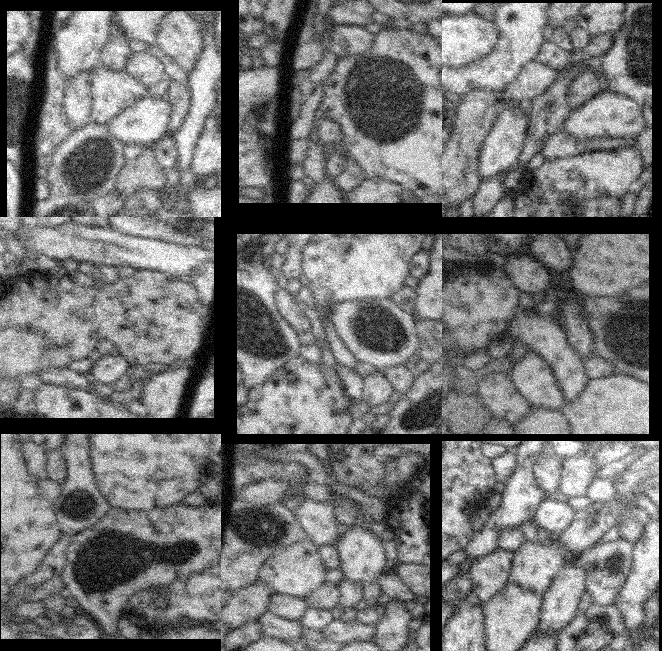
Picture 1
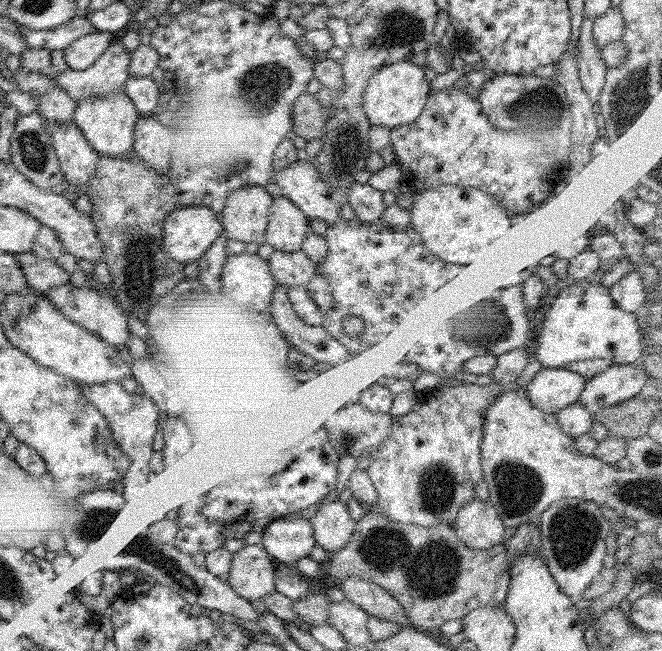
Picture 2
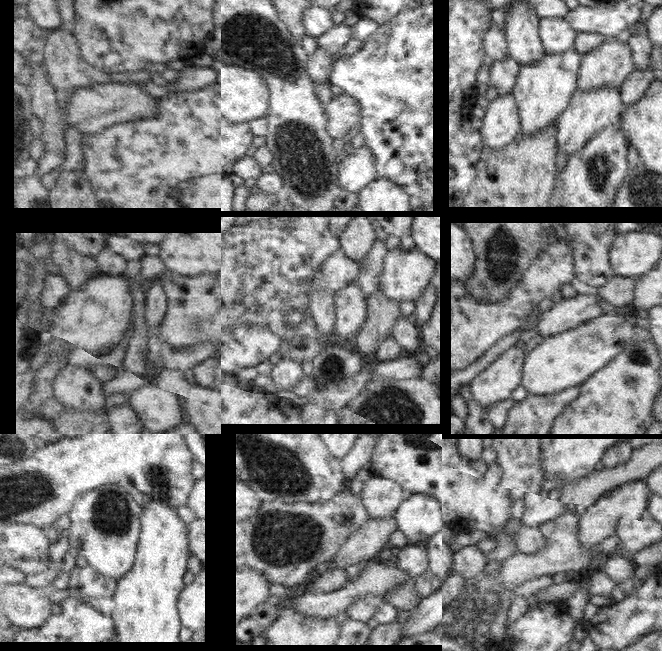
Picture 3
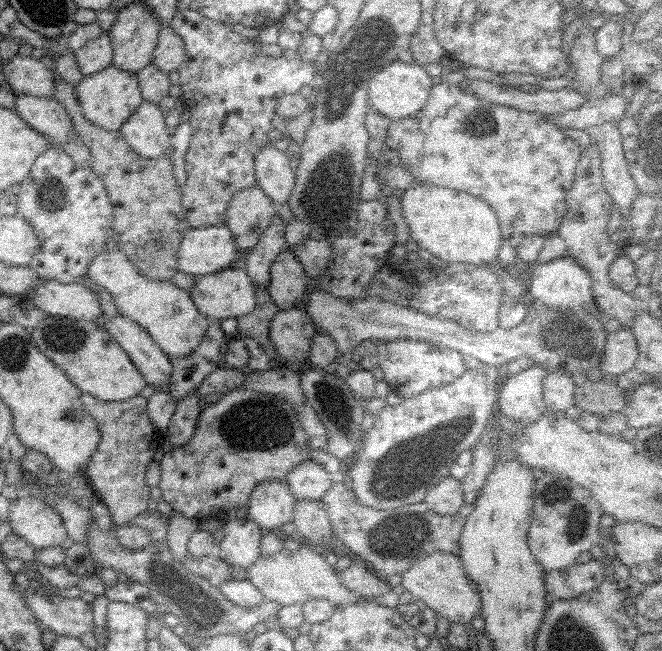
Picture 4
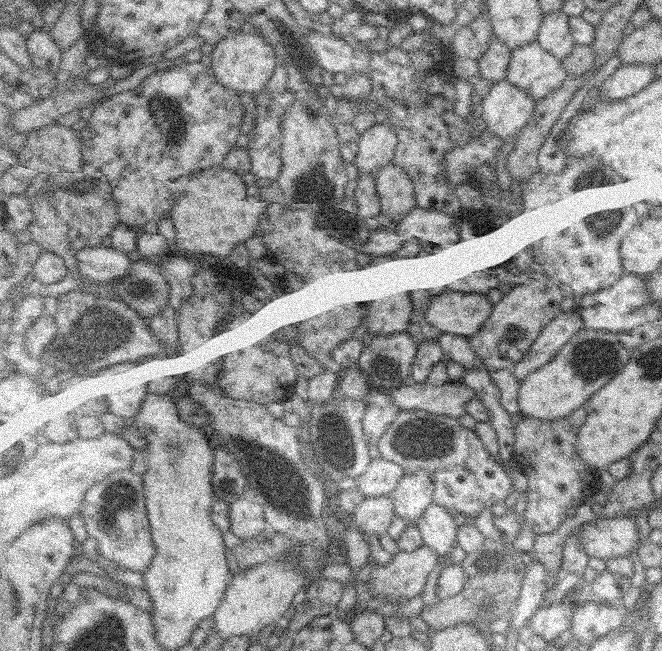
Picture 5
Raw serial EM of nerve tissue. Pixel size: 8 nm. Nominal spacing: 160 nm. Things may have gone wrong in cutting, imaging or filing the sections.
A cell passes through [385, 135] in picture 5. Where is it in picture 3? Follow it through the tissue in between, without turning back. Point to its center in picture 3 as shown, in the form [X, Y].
[357, 170]

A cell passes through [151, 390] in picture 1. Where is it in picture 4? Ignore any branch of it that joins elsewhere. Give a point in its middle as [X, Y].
[437, 580]

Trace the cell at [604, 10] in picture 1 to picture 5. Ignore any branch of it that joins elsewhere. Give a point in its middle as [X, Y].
[648, 249]

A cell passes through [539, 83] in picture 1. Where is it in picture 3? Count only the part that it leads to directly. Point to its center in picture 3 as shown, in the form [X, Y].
[620, 292]

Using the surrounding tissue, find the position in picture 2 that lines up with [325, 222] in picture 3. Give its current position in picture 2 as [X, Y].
[318, 231]

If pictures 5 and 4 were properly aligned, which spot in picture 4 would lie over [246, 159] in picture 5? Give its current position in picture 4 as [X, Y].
[392, 175]

